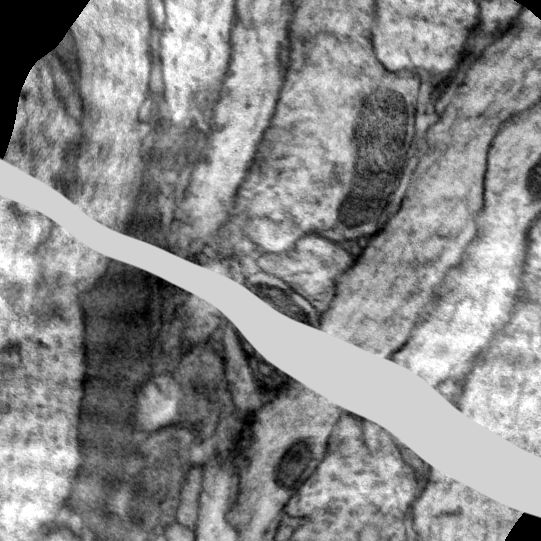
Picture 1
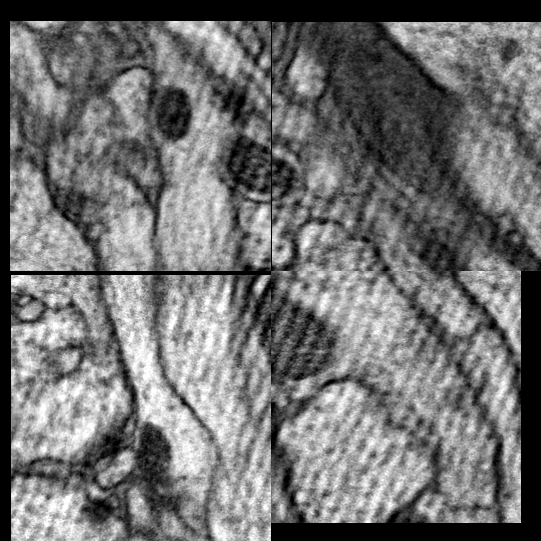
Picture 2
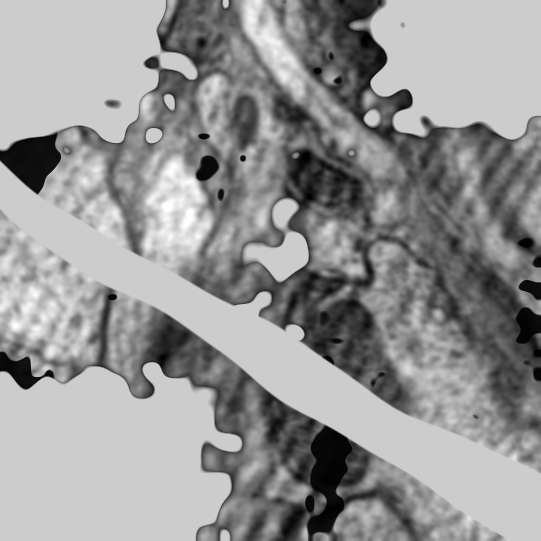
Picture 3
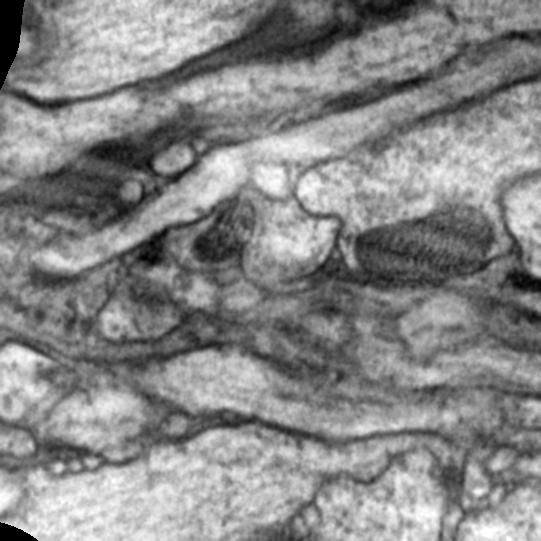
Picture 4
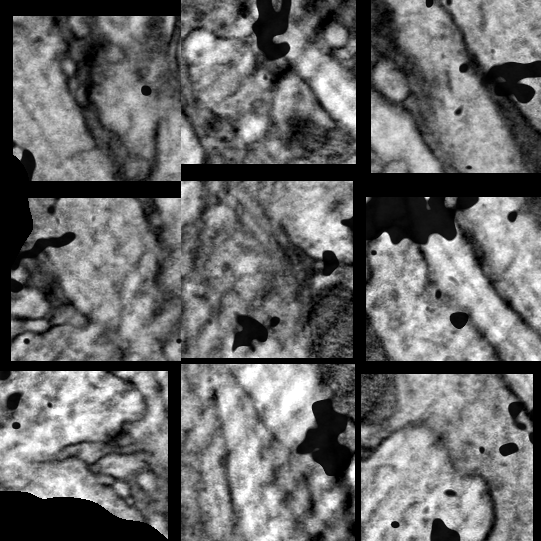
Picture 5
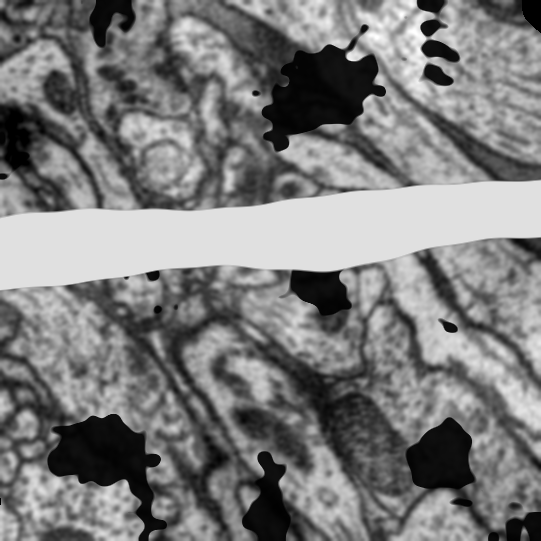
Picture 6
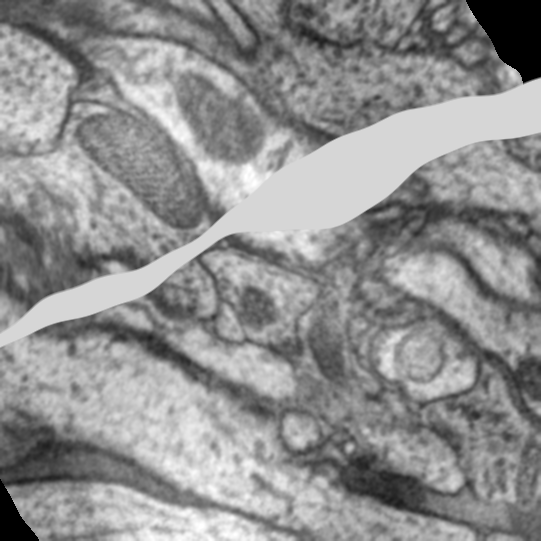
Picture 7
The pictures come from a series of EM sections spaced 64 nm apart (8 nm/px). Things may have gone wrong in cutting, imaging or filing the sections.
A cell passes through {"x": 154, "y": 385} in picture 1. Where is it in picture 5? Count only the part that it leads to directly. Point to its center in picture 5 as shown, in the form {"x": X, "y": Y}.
{"x": 390, "y": 80}

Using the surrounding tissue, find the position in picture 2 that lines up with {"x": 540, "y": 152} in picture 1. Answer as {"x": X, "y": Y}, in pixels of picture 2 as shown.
{"x": 176, "y": 467}

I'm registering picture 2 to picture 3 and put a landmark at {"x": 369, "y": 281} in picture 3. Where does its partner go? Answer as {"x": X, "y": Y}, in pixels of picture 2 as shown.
{"x": 297, "y": 268}

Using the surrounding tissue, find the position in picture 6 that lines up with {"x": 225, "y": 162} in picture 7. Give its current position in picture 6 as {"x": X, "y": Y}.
{"x": 285, "y": 419}

